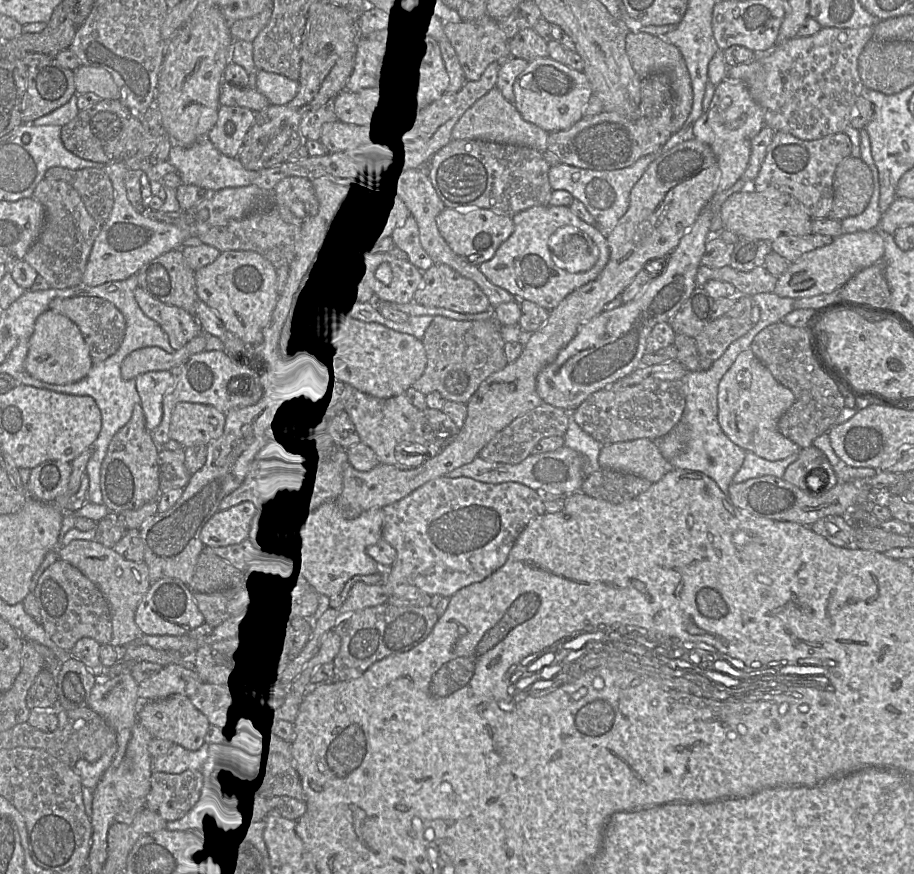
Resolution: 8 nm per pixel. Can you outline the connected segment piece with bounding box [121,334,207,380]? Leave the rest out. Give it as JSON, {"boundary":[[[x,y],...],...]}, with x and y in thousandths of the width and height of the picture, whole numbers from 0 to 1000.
{"boundary":[[[225,382],[208,389],[200,398],[186,405],[174,397],[159,397],[142,404],[133,414],[132,430],[137,435],[165,424],[187,424],[213,405],[224,400]]]}

